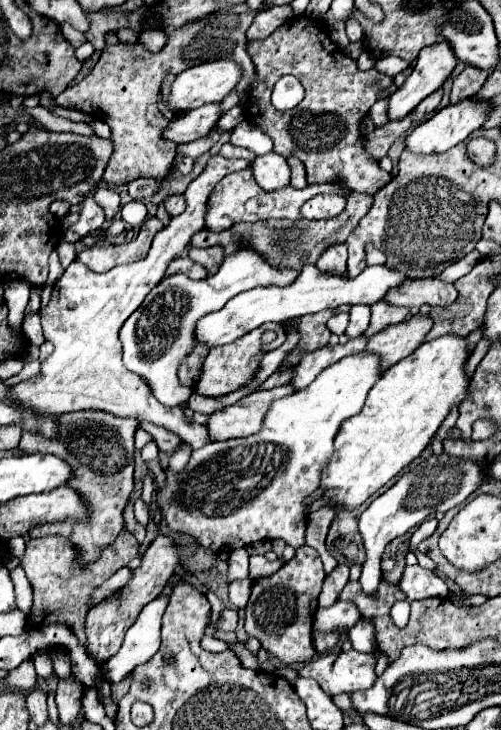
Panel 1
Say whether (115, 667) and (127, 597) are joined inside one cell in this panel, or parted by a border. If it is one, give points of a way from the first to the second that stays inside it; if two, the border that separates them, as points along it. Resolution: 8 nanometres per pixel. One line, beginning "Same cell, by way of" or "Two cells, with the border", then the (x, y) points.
Two cells, with the border (101, 665), (104, 665), (112, 656), (118, 653), (118, 650), (122, 647), (126, 632), (136, 622), (144, 606), (162, 593)

